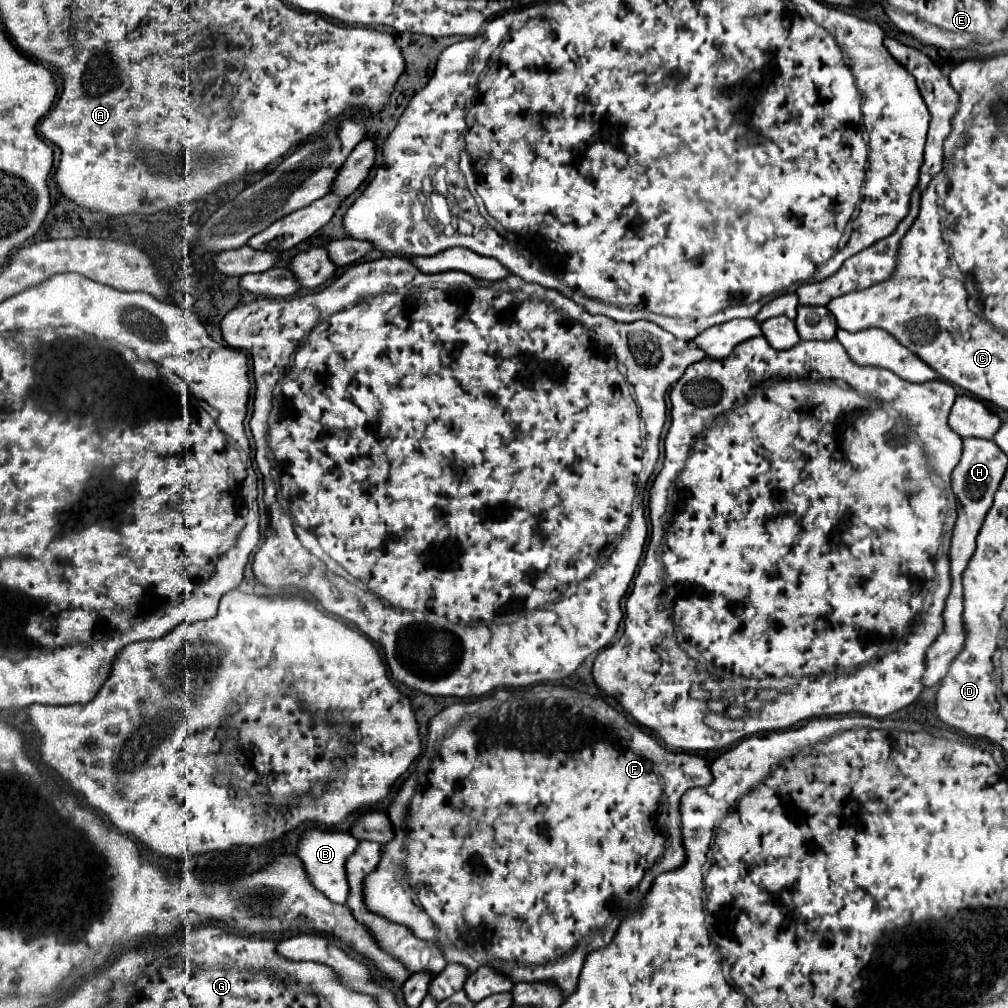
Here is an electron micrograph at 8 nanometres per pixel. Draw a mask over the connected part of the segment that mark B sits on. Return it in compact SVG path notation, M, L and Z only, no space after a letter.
M308 830L300 844L298 844L298 858L302 860L308 876L312 878L312 884L324 892L332 902L338 904L346 904L348 894L350 894L350 886L348 886L348 878L346 878L346 860L356 852L358 848L358 840L352 838L346 832L322 832L322 830Z

